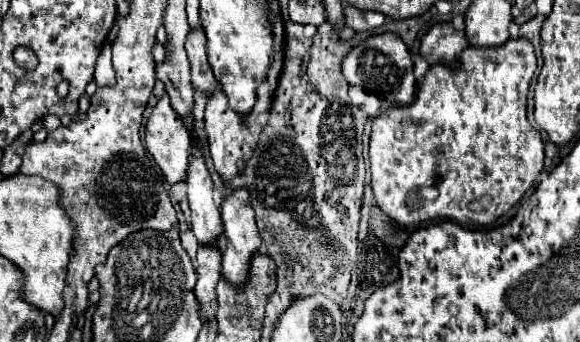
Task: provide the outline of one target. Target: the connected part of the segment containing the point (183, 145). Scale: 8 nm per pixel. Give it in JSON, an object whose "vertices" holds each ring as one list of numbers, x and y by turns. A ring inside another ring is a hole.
{"vertices":[[163,95,159,99,159,103,153,107,153,111,151,111,149,119,147,119,147,125,145,125,145,143,147,143,149,153,153,155,153,159,157,161,157,165,161,167,165,179,171,185,175,185,175,183,179,183,179,181,185,179,185,171,189,167,191,135,189,135,189,129,183,123,183,119,173,111,167,95]]}

